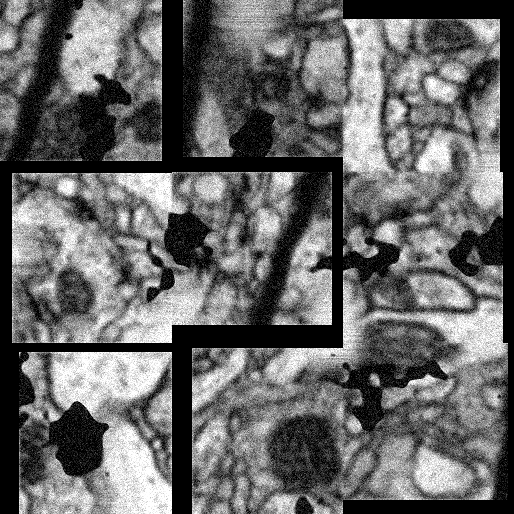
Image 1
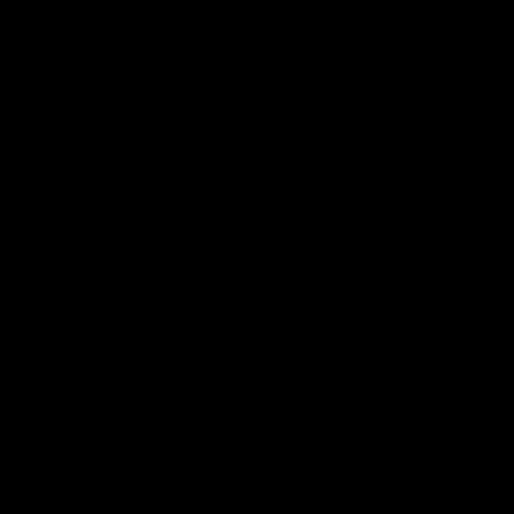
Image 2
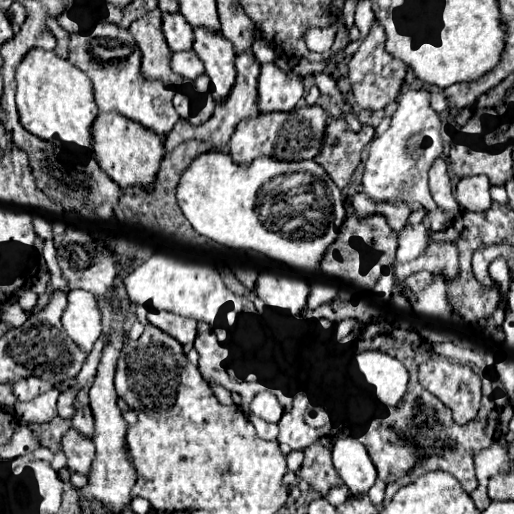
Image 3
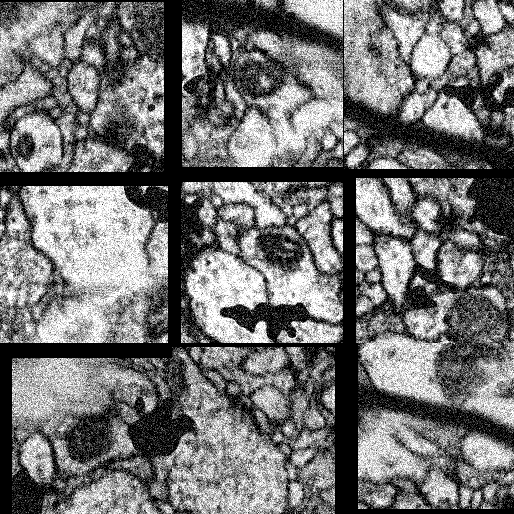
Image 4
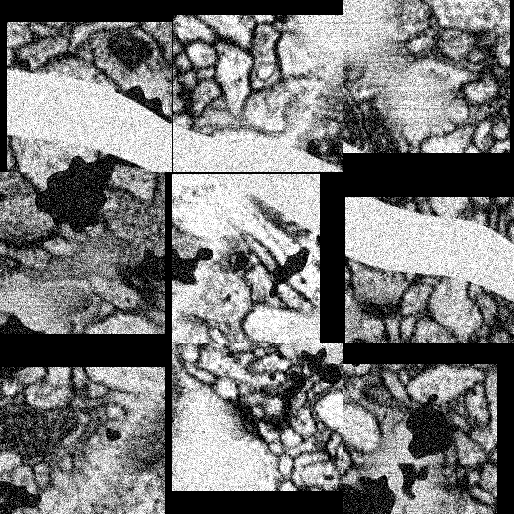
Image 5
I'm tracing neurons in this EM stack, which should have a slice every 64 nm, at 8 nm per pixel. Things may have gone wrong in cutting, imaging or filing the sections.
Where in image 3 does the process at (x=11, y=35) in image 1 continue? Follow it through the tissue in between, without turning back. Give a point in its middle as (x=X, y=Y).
(x=186, y=63)

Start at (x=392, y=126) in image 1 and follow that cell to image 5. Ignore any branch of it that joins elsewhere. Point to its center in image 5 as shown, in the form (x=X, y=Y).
(x=61, y=475)

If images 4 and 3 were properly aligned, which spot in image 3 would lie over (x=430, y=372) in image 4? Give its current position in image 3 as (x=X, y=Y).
(x=251, y=209)

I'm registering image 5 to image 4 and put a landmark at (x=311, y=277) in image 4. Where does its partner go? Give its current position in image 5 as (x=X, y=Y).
(x=157, y=72)

